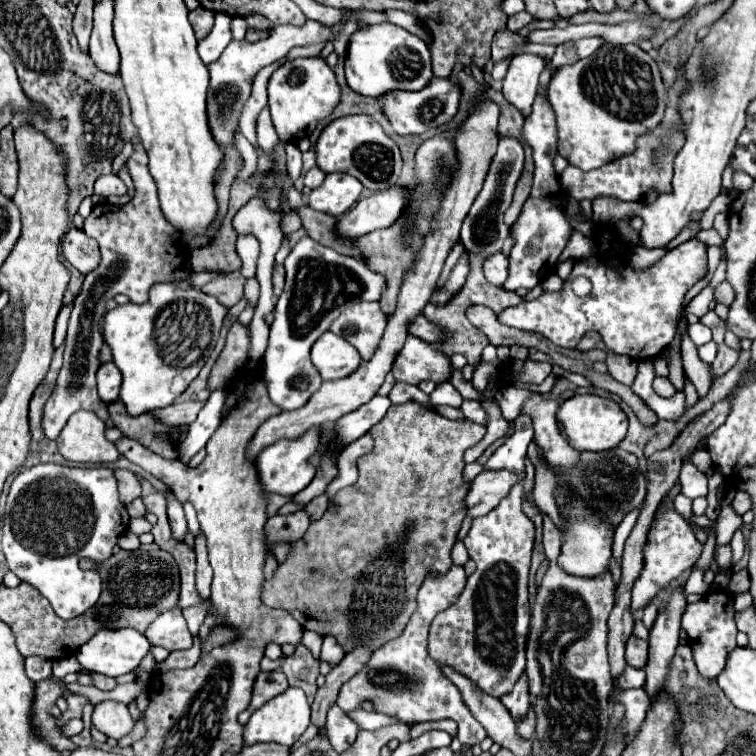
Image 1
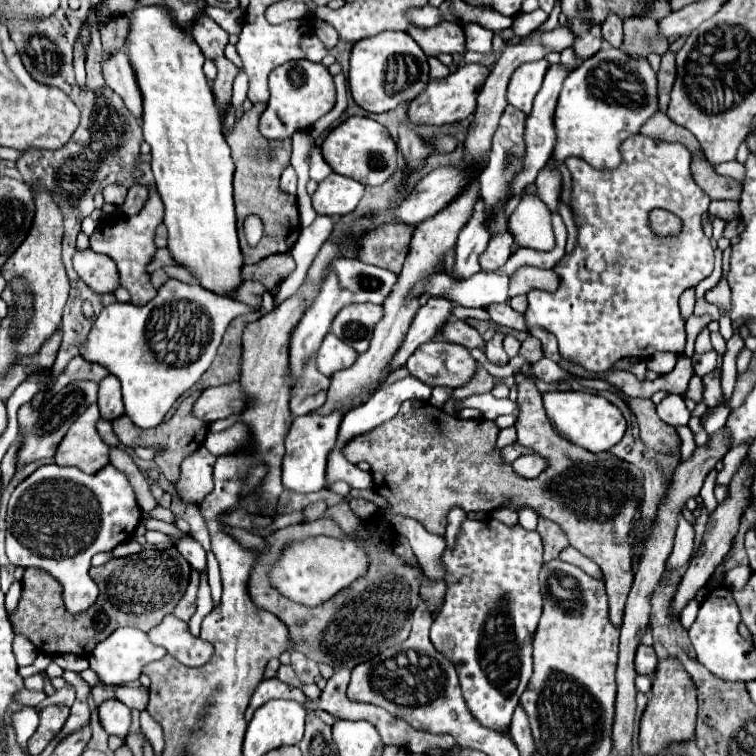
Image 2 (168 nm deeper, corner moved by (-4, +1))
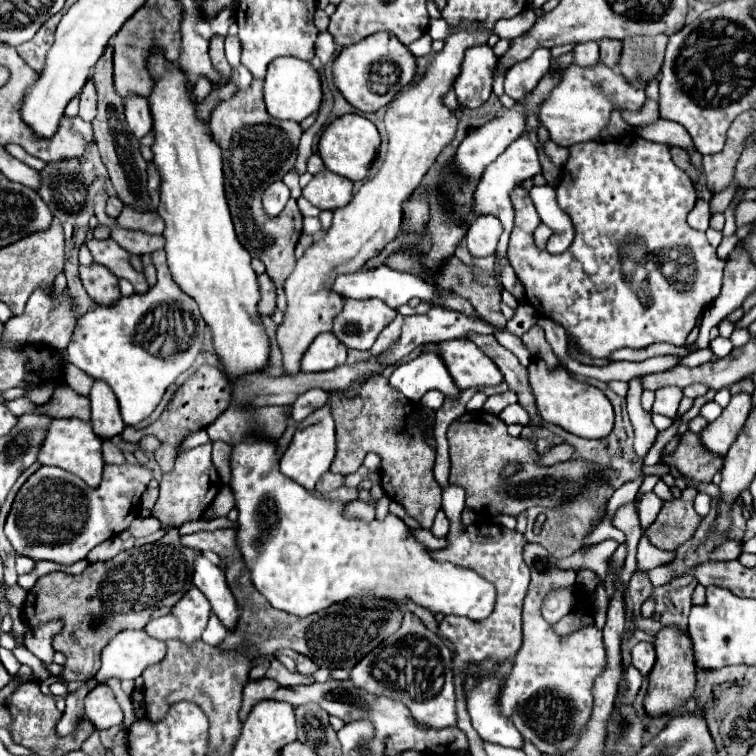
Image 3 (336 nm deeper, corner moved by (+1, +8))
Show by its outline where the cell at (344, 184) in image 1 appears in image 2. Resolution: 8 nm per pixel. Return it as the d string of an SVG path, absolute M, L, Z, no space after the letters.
M331 173L327 179L319 183L317 191L311 195L311 201L313 201L313 209L319 215L341 217L355 211L361 197L363 197L361 183L357 183L355 179Z

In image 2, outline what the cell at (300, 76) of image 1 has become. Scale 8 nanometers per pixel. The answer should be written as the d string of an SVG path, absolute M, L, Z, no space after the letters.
M307 59L289 61L273 69L269 75L269 89L271 99L259 121L259 129L267 139L285 139L295 131L305 131L335 105L335 83L327 67Z

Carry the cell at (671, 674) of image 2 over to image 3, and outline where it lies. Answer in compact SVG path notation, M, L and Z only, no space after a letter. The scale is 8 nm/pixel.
M674 626L660 630L660 634L654 640L654 648L656 648L656 664L648 676L650 686L644 698L644 710L650 718L660 718L676 708L686 706L686 702L692 698L694 686L696 686L696 674L694 674L696 666L694 666L694 652L692 652L690 636L680 632Z

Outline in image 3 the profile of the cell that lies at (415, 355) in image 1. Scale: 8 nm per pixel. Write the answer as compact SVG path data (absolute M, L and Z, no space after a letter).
M470 340L426 344L422 352L436 352L444 360L458 388L480 388L502 382L502 374L496 364Z

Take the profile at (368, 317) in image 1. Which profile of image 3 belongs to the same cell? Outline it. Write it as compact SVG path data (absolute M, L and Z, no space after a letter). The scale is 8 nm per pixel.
M344 298L342 312L334 318L334 334L346 348L370 350L380 330L390 324L396 310L386 306L382 300L368 298Z

